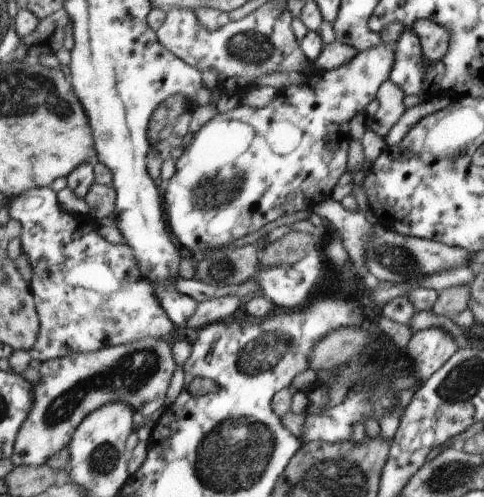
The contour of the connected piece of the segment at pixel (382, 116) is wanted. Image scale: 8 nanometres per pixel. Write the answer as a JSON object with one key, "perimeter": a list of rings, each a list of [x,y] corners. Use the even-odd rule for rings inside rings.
{"perimeter":[[[390,79],[380,85],[377,92],[379,109],[371,119],[368,120],[368,127],[383,139],[392,130],[392,127],[400,120],[406,112],[403,99],[404,92]]]}

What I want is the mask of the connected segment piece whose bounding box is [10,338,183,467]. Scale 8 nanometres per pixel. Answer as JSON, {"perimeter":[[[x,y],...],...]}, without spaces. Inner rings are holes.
{"perimeter":[[[142,338],[120,346],[108,346],[98,352],[86,354],[70,354],[64,358],[56,358],[43,362],[40,366],[40,382],[34,383],[34,408],[26,422],[17,433],[16,447],[10,460],[13,466],[42,466],[46,465],[73,438],[78,426],[94,410],[108,402],[124,402],[140,412],[142,416],[158,420],[166,410],[166,394],[170,394],[170,386],[174,386],[174,374],[183,369],[183,363],[178,362],[178,354],[174,354],[174,341],[168,339]]]}

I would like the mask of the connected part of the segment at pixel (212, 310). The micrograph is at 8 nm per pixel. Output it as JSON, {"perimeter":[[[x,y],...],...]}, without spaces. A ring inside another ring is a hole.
{"perimeter":[[[220,296],[212,300],[204,301],[194,316],[190,318],[190,322],[186,322],[188,330],[200,330],[206,324],[227,320],[228,316],[232,317],[234,311],[244,304],[238,296]]]}

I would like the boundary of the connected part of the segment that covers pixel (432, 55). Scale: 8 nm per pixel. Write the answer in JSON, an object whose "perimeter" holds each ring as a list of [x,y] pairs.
{"perimeter":[[[418,19],[412,28],[420,40],[424,64],[430,66],[446,56],[451,42],[451,34],[446,28],[428,19]]]}

